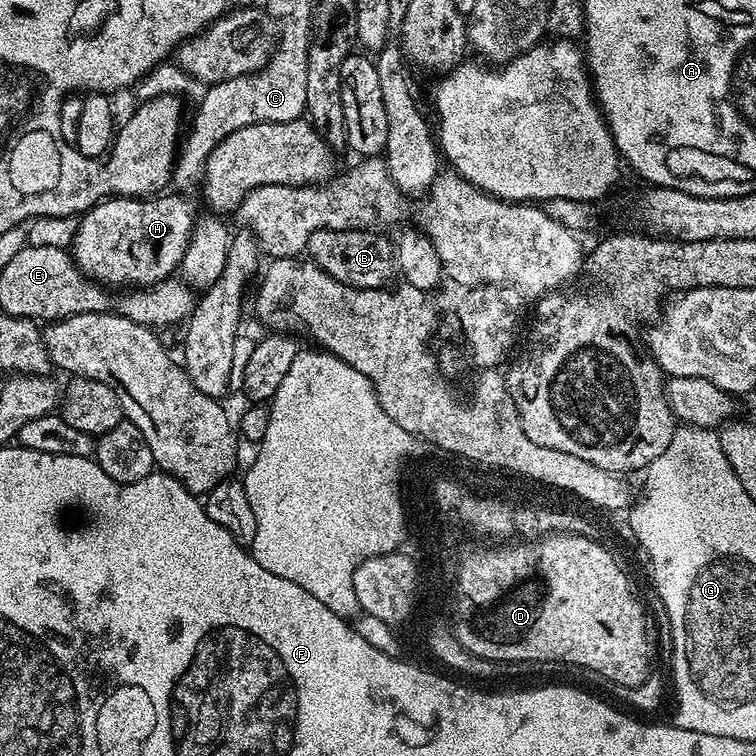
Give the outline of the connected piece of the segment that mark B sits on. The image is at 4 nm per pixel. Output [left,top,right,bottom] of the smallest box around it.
[306,228,394,288]

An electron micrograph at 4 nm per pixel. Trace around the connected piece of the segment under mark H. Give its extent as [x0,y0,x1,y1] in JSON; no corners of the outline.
[70,196,198,286]

